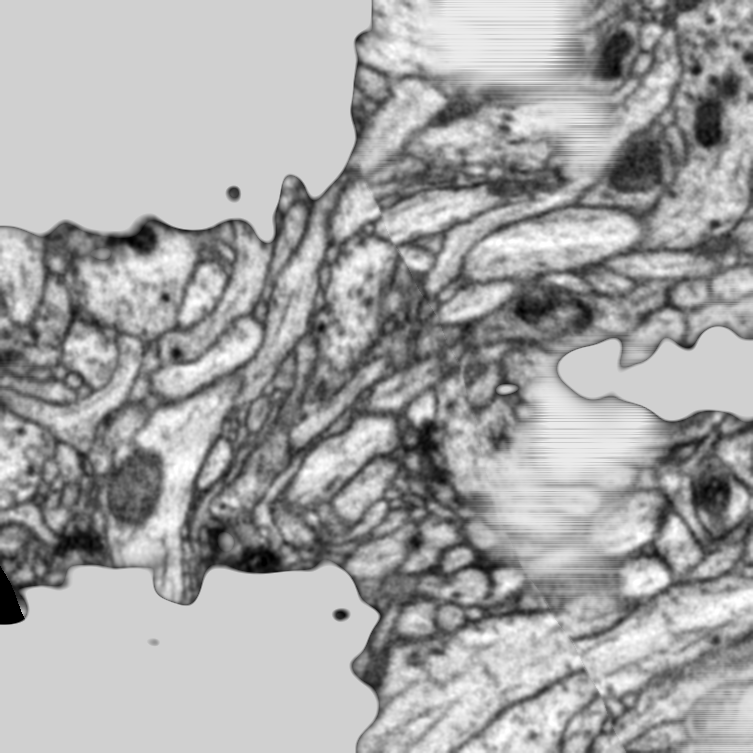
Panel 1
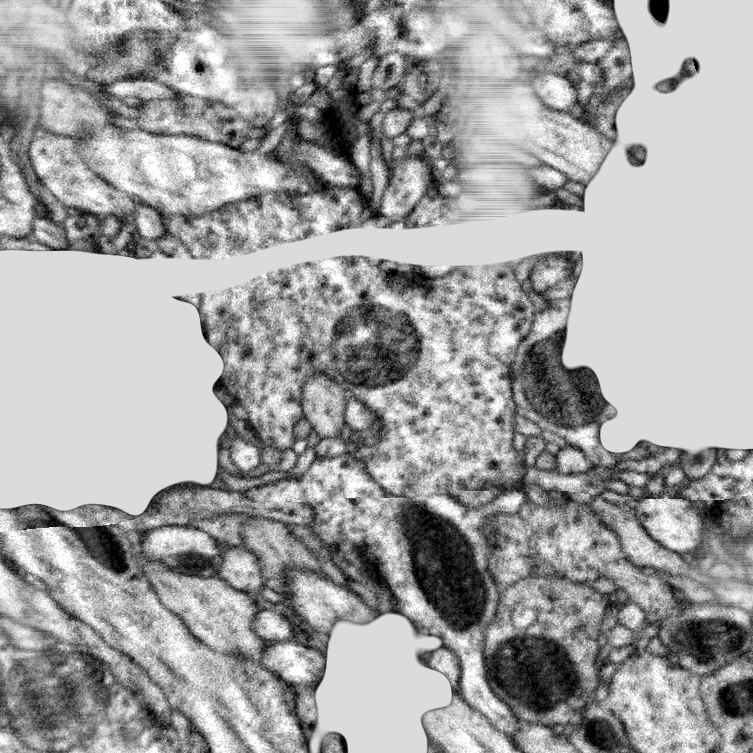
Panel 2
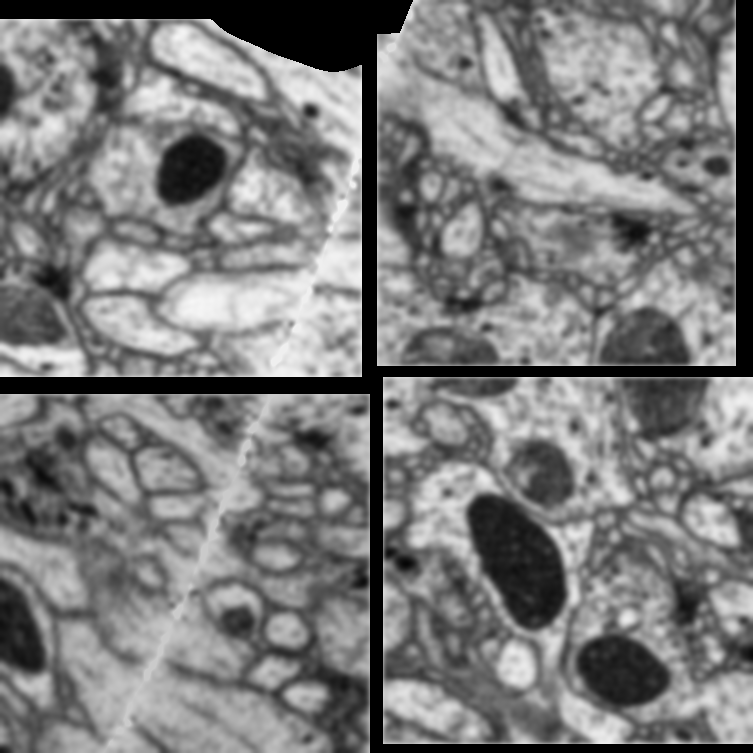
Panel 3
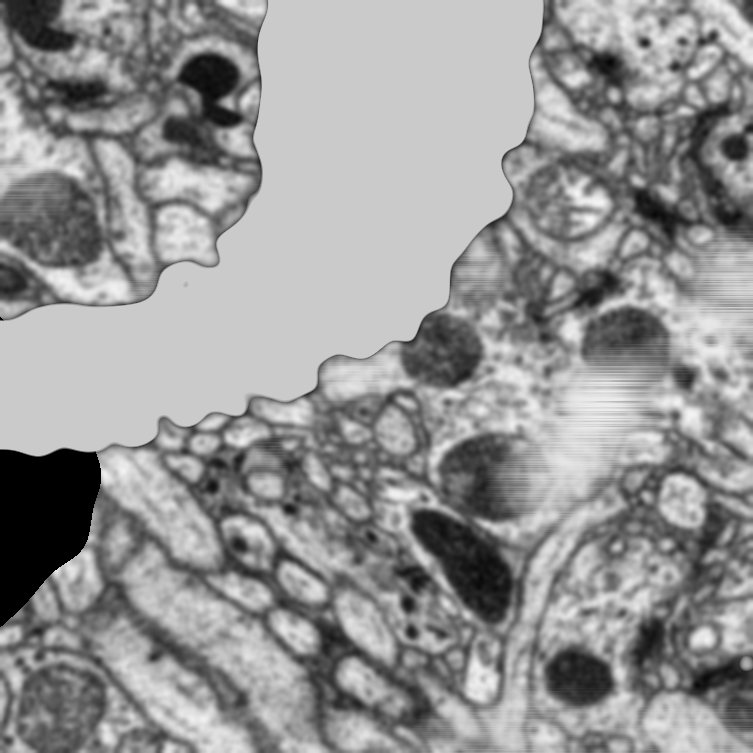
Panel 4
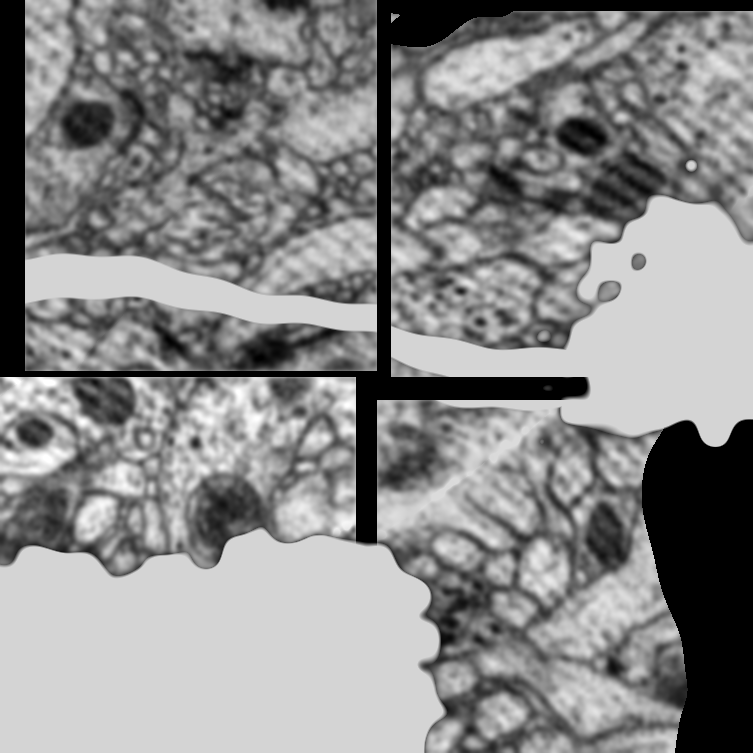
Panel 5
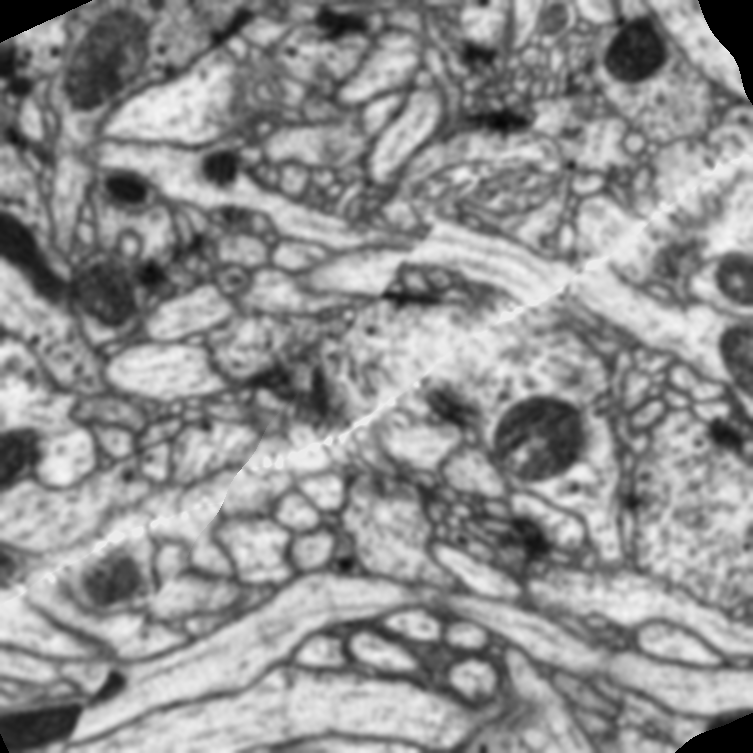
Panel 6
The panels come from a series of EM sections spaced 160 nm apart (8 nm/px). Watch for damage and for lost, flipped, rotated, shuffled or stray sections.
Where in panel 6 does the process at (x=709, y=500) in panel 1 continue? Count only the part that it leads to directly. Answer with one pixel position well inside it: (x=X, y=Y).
(x=174, y=560)

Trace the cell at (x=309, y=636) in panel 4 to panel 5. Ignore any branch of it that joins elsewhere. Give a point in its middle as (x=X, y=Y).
(x=436, y=736)

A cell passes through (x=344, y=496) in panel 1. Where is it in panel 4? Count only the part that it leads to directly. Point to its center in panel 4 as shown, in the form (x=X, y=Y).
(x=396, y=433)

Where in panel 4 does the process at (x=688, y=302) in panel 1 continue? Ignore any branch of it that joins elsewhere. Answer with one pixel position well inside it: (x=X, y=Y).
(x=131, y=220)

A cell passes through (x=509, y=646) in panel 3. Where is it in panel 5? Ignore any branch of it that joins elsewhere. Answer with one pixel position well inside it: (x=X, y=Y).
(x=216, y=471)

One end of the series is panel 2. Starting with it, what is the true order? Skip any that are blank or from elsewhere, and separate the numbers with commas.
2, 3, 4, 5, 6, 1

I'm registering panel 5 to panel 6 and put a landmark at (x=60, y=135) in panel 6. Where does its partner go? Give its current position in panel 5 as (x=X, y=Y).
(x=577, y=46)

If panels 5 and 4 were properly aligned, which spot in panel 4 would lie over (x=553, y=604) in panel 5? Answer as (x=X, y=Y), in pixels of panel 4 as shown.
(x=163, y=459)

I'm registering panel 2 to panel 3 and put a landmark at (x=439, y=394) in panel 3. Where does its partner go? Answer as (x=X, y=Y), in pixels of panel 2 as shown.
(x=330, y=381)

